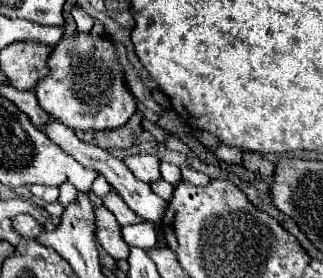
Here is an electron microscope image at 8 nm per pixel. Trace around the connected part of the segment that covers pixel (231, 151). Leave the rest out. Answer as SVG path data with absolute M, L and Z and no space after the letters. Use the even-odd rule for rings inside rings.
M219 144L213 154L219 158L219 160L225 160L225 162L237 162L241 164L241 150L239 148L233 148L233 146L227 146L227 144Z

